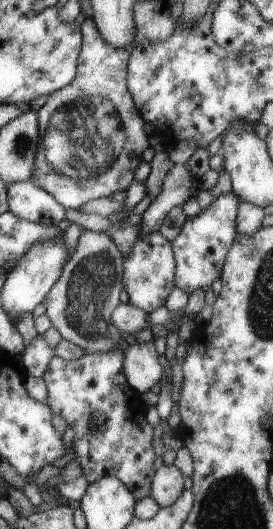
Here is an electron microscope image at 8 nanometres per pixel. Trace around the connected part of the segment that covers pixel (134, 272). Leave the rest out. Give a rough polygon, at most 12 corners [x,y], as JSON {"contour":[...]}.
{"contour":[[158,232],[137,234],[123,258],[128,304],[164,305],[175,260]]}

